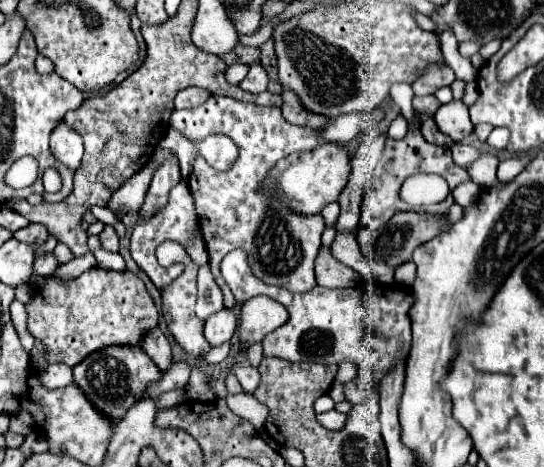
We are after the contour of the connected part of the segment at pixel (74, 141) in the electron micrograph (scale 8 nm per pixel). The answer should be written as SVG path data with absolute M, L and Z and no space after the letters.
M64 121L52 131L50 149L52 149L52 155L54 155L58 161L62 161L72 173L76 173L76 171L80 169L82 155L84 155L82 139L80 139L78 133L74 133L74 129L70 129Z

